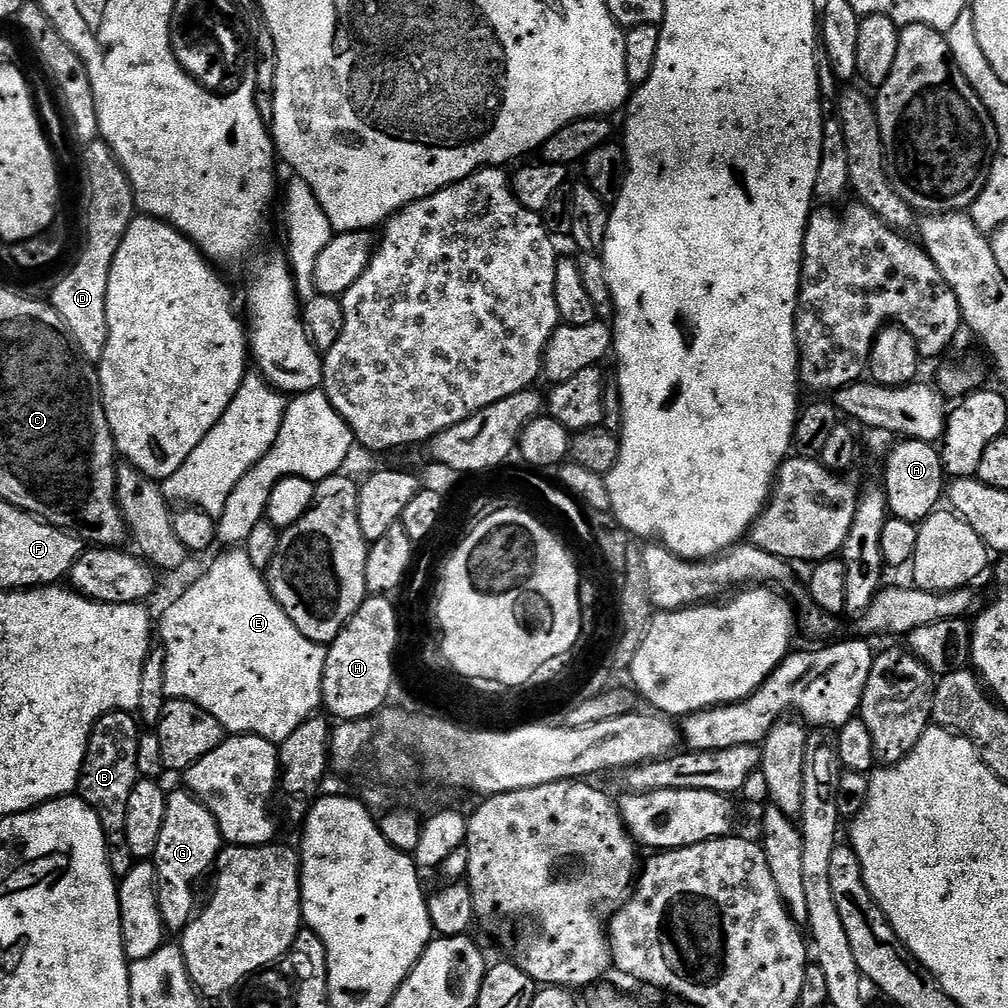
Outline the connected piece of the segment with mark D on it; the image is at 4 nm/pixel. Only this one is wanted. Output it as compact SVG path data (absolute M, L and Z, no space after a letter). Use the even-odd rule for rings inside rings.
M97 138L83 145L84 169L80 180L84 183L84 249L76 265L61 278L52 292L50 303L60 315L76 351L89 362L99 362L106 350L108 323L106 322L106 290L110 270L118 246L122 246L126 230L134 219L132 183L124 168L116 161L112 147Z

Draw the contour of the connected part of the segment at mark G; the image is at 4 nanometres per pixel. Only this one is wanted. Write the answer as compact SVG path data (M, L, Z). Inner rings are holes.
M174 790L168 792L166 802L166 818L162 818L162 834L158 834L158 846L154 863L156 865L156 897L158 910L162 914L162 922L169 933L183 933L184 927L189 924L198 911L196 904L196 879L213 871L214 865L222 851L222 841L218 822L214 822L214 814L202 806L202 802L187 790Z

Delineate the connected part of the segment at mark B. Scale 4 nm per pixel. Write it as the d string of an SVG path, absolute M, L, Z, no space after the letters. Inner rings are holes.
M107 712L92 727L86 746L86 758L82 762L78 795L98 814L104 836L108 840L108 865L113 876L130 874L134 858L126 842L126 805L130 802L130 790L141 779L138 770L138 742L142 735L141 725L131 712Z

